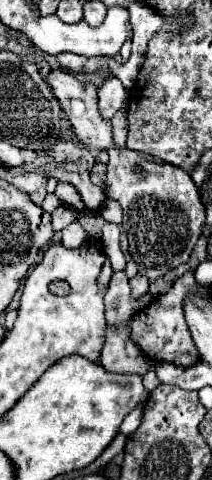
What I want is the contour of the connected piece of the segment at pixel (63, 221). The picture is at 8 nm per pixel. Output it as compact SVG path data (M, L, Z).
M61 204L55 212L51 214L51 219L54 231L61 231L67 225L71 224L71 222L75 222L75 220L77 220L77 216L73 208L69 208L69 206Z

